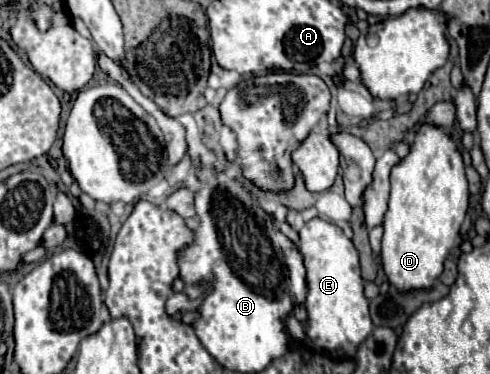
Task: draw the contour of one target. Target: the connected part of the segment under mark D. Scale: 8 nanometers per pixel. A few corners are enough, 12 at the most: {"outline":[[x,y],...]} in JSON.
{"outline":[[421,123],[391,169],[381,261],[433,287],[467,207],[455,139]]}

